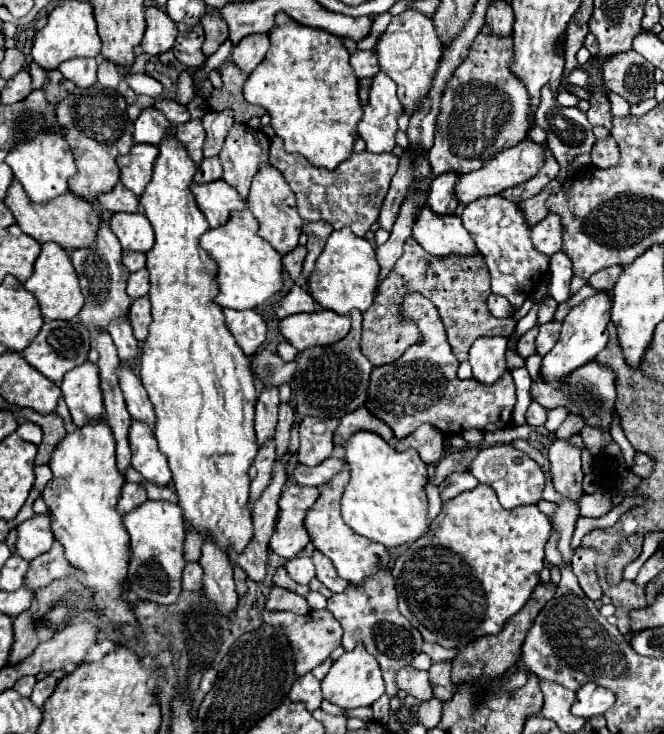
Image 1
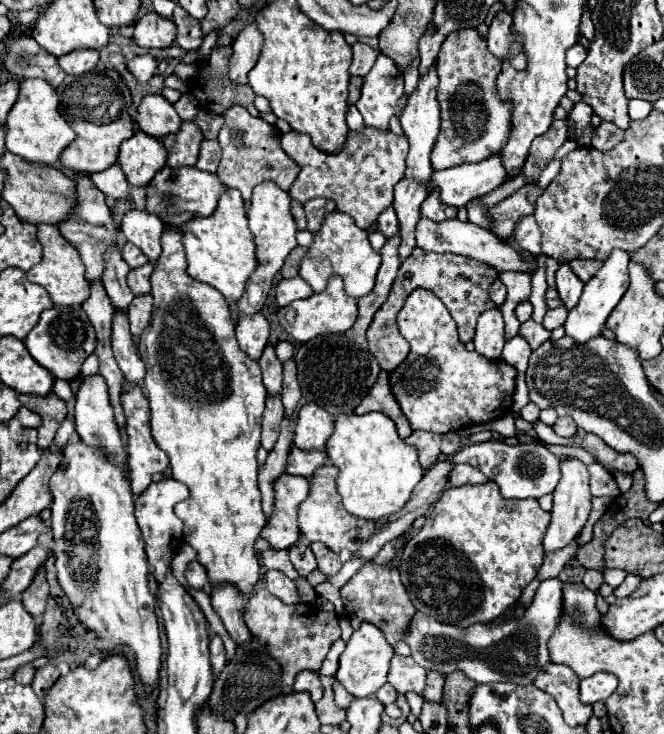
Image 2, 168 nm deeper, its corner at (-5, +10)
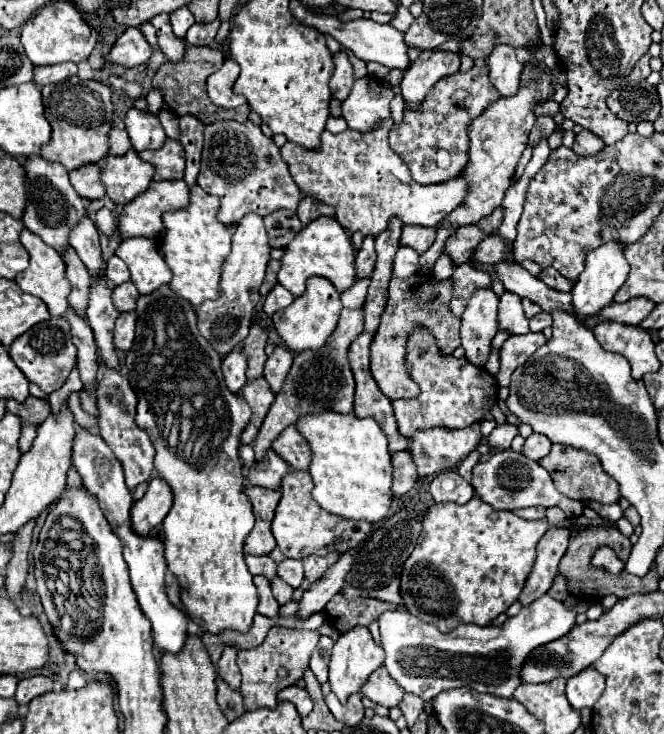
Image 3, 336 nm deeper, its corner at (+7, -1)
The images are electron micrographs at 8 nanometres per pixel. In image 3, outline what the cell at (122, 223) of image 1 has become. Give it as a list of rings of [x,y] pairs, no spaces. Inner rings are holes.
[[[144,236],[126,238],[118,246],[116,256],[128,264],[132,282],[136,284],[140,294],[148,294],[170,282],[168,266],[164,264],[160,248],[154,240],[148,240]]]

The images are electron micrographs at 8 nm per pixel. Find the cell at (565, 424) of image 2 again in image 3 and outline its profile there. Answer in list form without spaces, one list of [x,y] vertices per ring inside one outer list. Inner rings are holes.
[[[534,432],[532,436],[526,438],[526,444],[522,448],[522,454],[528,454],[532,460],[538,462],[540,458],[544,458],[550,452],[550,448],[552,448],[552,442],[548,440],[548,436]]]

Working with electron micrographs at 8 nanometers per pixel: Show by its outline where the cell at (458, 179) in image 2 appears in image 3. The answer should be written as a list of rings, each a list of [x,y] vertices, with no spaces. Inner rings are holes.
[[[388,120],[388,124],[380,124],[380,128],[370,134],[356,130],[332,134],[326,130],[322,134],[322,148],[316,152],[292,142],[280,148],[300,192],[332,206],[336,210],[336,220],[348,234],[360,230],[364,236],[378,236],[392,216],[398,216],[404,224],[438,226],[468,196],[468,182],[464,176],[428,186],[414,182],[408,166],[390,148],[388,132],[392,124],[394,122]]]

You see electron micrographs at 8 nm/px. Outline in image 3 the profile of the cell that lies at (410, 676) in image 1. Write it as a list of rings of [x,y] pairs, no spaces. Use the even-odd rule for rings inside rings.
[[[380,666],[372,674],[372,680],[368,680],[368,684],[364,686],[362,694],[380,706],[394,708],[400,704],[400,700],[406,692],[404,692],[404,688],[400,688],[400,684],[396,684],[396,680],[392,680],[388,670],[384,666]]]

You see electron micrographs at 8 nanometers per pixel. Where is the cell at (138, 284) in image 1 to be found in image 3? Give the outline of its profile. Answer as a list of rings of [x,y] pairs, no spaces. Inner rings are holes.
[[[124,282],[114,288],[112,300],[118,312],[132,312],[136,308],[136,298],[138,298],[138,288],[132,282]]]

